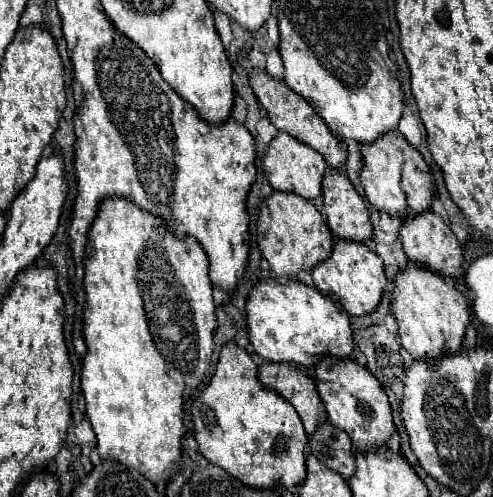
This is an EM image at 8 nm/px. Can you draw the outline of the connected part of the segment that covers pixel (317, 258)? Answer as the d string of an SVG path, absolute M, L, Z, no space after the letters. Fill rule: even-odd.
M273 191L267 199L259 203L257 245L275 275L295 277L303 269L311 271L317 263L325 261L331 255L333 235L323 215L315 209L311 201L289 191Z

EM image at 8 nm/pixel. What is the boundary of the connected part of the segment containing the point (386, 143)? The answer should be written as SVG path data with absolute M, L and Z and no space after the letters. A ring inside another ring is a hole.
M395 129L387 131L385 135L377 137L377 141L361 145L363 167L359 173L361 187L369 203L377 209L383 209L387 215L405 219L425 209L431 209L431 199L435 197L435 183L433 175L421 157L421 153L409 145L409 141Z

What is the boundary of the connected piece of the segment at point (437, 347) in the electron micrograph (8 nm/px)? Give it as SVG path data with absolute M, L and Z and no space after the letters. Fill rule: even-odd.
M407 261L407 267L399 271L395 279L395 287L391 291L391 311L399 325L401 345L413 359L457 351L469 323L469 305L465 297L455 287L447 285L439 273L419 269L419 265L411 265L411 261Z

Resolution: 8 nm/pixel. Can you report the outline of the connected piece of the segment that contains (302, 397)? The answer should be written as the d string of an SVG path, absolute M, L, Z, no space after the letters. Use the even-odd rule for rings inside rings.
M261 363L259 381L295 407L307 433L315 433L315 429L327 421L325 405L315 389L315 381L303 373L299 365Z

